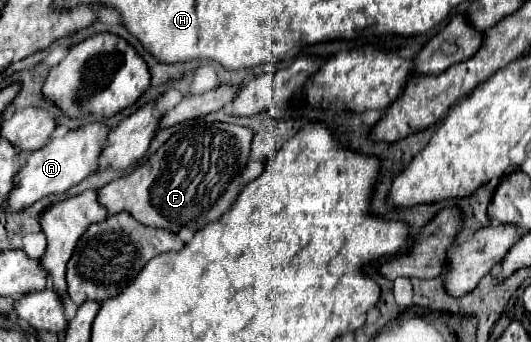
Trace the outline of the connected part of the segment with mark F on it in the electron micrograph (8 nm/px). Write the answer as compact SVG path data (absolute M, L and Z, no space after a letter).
M197 121L187 125L171 135L147 163L99 189L99 203L109 215L127 211L147 227L173 233L179 233L181 227L197 231L219 219L237 199L241 175L247 167L251 137L253 133L247 127L231 123Z

